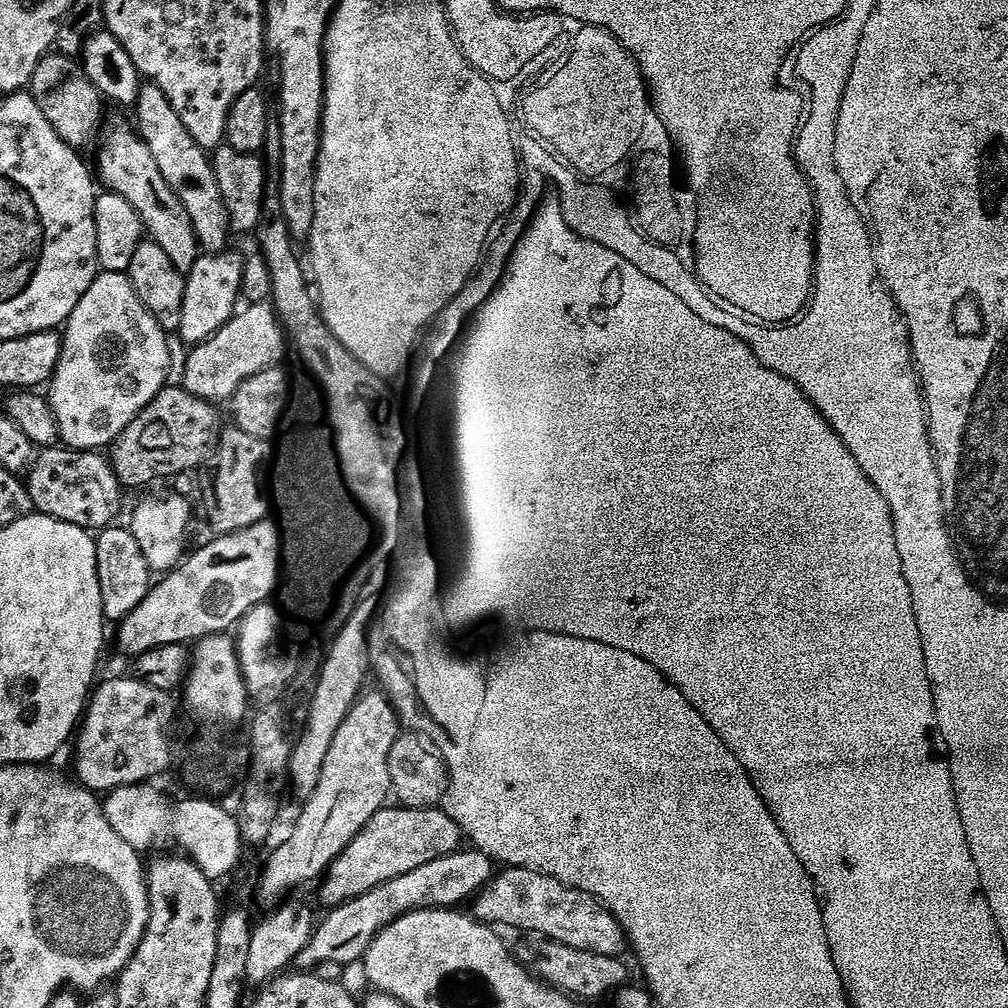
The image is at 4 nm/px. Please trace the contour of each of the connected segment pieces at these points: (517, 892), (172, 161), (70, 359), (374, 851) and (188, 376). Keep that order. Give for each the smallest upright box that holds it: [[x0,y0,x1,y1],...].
[[470,867,626,956],[134,83,228,253],[46,271,168,450],[320,806,462,906],[182,303,286,402]]

